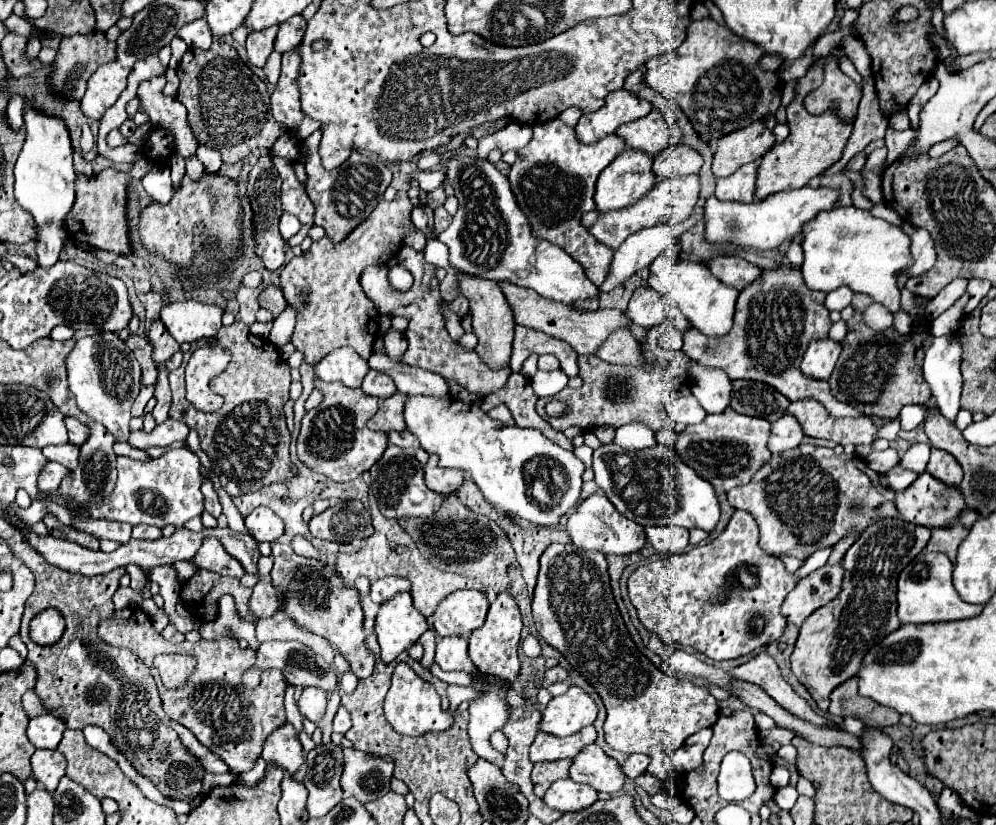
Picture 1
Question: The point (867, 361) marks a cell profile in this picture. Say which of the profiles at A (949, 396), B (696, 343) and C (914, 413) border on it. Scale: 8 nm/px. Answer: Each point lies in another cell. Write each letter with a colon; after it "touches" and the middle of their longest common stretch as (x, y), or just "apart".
A: touches (922, 368)
B: touches (843, 401)
C: touches (907, 405)

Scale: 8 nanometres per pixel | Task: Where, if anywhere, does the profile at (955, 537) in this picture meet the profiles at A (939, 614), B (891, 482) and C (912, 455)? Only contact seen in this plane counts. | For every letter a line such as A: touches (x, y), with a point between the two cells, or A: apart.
A: touches (942, 553)
B: apart
C: apart

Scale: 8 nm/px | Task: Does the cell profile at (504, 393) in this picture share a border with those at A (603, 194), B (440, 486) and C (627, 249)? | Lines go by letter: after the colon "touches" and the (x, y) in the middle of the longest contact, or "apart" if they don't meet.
A: apart
B: apart
C: apart

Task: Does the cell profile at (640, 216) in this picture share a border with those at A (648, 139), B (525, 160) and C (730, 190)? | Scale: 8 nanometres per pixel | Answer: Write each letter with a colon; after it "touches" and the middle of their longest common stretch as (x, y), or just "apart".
A: apart
B: touches (598, 242)
C: apart

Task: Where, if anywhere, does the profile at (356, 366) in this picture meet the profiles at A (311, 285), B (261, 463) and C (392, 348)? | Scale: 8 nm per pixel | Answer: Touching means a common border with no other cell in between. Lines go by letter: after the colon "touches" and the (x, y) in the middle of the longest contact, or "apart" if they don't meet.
A: touches (341, 347)
B: apart
C: apart

